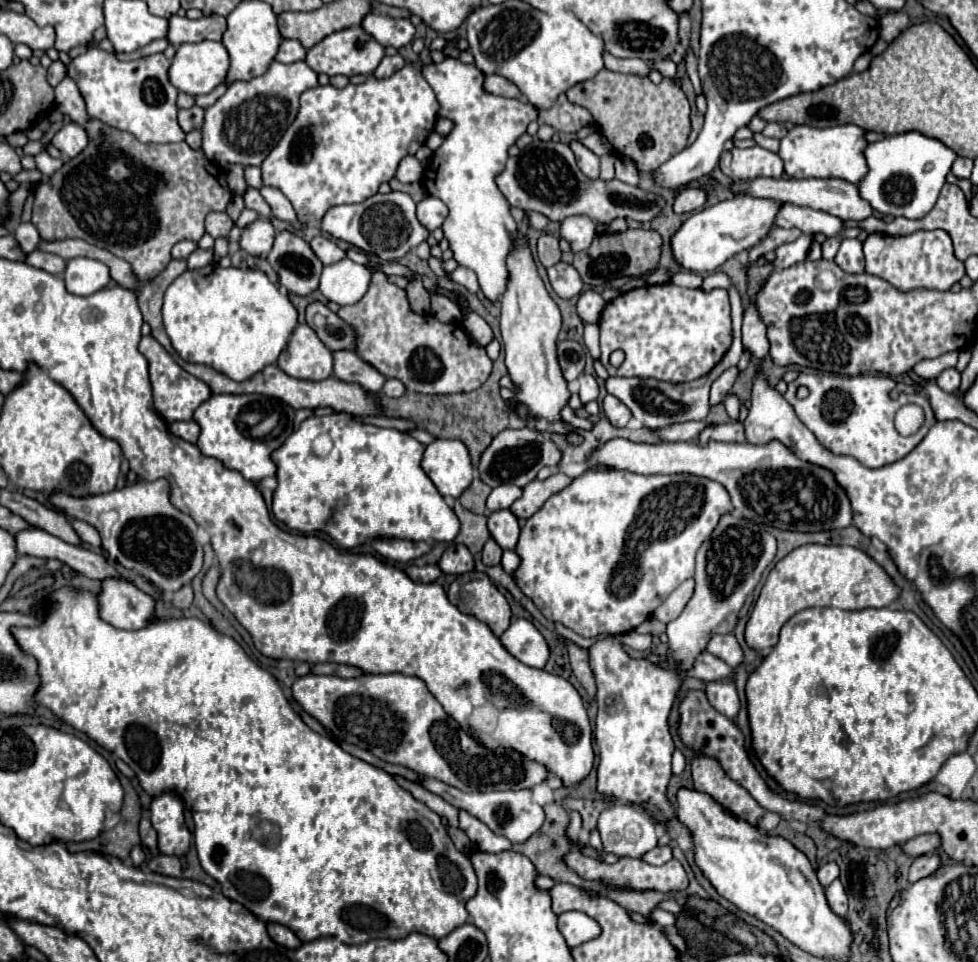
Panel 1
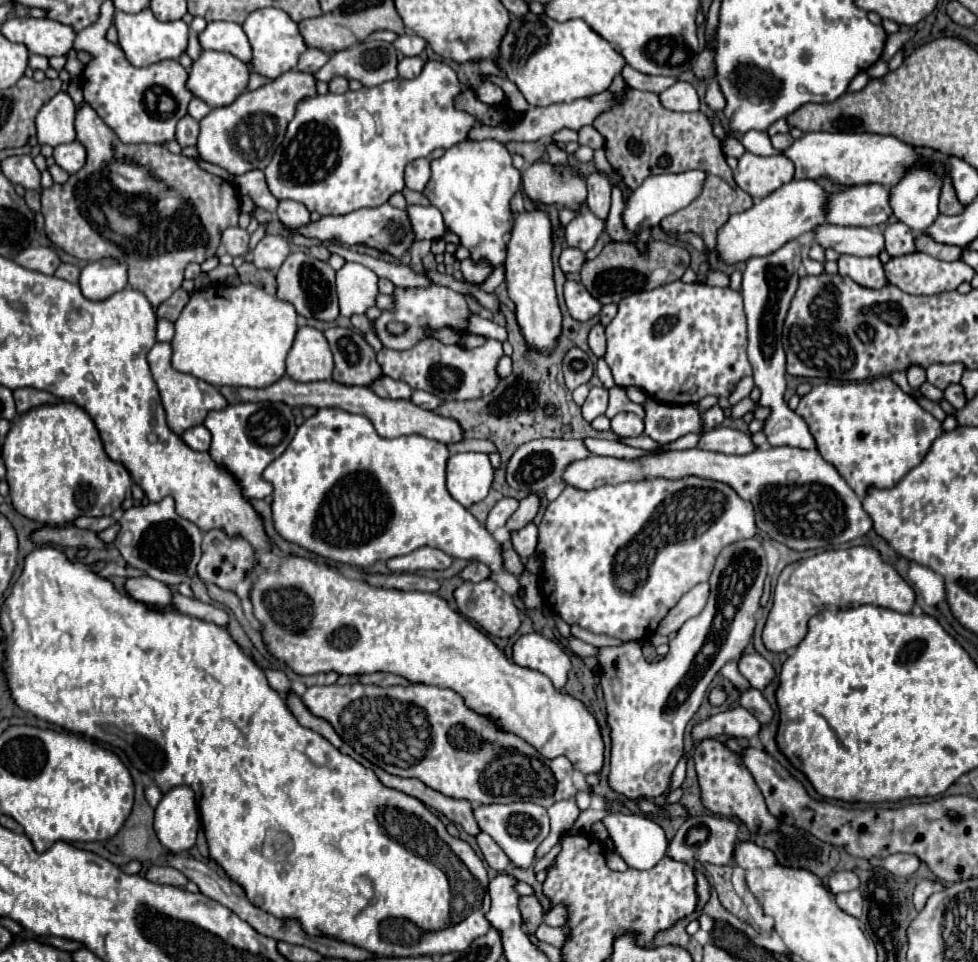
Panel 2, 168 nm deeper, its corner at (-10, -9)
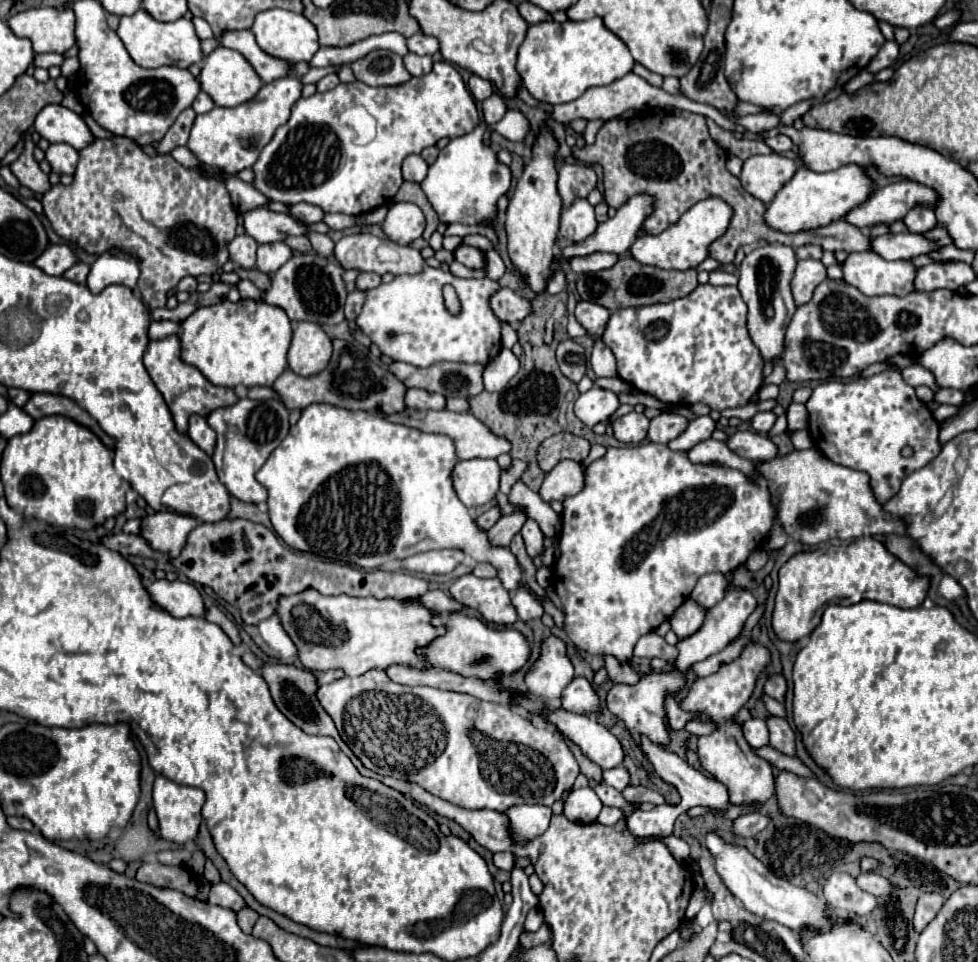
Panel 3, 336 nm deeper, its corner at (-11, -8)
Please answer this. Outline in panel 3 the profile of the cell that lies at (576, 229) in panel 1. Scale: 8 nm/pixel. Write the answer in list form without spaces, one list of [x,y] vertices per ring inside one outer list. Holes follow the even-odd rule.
[[[576,199],[560,215],[560,235],[568,241],[584,241],[588,235],[592,235],[592,231],[596,231],[596,227],[594,207],[588,203],[588,199]]]

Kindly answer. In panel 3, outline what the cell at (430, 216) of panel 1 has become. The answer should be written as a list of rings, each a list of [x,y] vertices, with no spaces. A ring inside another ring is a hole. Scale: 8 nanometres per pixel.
[[[394,203],[382,221],[382,231],[394,243],[408,245],[422,235],[426,227],[424,213],[414,203]]]

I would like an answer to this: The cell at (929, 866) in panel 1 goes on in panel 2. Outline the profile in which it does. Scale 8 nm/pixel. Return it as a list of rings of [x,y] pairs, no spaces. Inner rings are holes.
[[[921,880],[917,882],[915,886],[915,894],[913,894],[913,904],[917,910],[921,910],[927,902],[927,898],[933,894],[933,892],[941,892],[943,890],[943,884],[941,882],[935,882],[935,880]]]

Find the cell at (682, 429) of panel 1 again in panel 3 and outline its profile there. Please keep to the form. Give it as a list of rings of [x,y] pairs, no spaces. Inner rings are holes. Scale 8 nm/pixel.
[[[736,431],[730,435],[726,445],[730,451],[750,461],[770,461],[778,457],[778,447],[772,443],[772,439],[754,431]]]

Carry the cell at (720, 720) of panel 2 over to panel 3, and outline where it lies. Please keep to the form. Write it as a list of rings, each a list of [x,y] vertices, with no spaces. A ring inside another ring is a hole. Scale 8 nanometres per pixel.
[[[750,719],[750,721],[742,723],[742,731],[744,731],[744,737],[752,749],[760,749],[760,747],[770,745],[768,727],[766,727],[764,719]]]

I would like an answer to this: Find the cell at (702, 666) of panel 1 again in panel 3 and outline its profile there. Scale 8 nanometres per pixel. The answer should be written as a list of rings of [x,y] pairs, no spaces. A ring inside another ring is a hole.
[[[770,717],[766,723],[770,729],[770,745],[788,757],[796,757],[796,735],[792,727],[780,717]]]

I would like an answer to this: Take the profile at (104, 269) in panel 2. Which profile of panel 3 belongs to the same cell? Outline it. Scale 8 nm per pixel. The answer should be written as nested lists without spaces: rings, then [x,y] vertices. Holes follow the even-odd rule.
[[[106,251],[100,255],[94,265],[90,267],[88,275],[88,289],[92,293],[100,293],[108,285],[124,285],[136,289],[140,277],[140,267],[130,255],[120,255],[116,251]]]

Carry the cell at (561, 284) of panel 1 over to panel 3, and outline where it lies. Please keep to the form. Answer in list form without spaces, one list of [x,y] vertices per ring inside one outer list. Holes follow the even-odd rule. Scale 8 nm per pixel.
[[[580,301],[576,305],[576,319],[582,323],[582,327],[588,331],[588,335],[592,339],[600,339],[608,319],[610,319],[610,311],[596,305],[596,303],[588,303],[588,301]]]

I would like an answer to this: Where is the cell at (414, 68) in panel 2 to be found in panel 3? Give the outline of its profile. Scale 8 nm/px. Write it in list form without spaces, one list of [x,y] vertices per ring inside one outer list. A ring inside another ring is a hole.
[[[408,53],[404,57],[404,65],[406,65],[406,69],[408,69],[410,75],[422,77],[422,75],[426,75],[426,73],[432,71],[432,57],[428,57],[428,55],[420,57],[416,53]]]

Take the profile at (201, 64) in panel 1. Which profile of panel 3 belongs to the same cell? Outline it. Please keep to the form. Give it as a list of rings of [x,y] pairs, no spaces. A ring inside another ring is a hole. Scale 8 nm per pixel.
[[[216,47],[204,59],[204,67],[200,73],[200,87],[208,91],[208,95],[218,107],[236,107],[258,95],[258,91],[262,89],[262,79],[258,77],[254,67],[246,61],[242,53],[228,49],[228,47]]]

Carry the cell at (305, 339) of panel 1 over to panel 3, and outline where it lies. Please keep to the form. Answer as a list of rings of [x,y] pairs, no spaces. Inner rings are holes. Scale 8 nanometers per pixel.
[[[300,321],[294,327],[288,351],[288,367],[298,375],[314,375],[328,365],[332,355],[332,339],[318,323]]]

